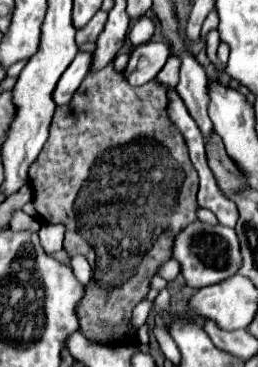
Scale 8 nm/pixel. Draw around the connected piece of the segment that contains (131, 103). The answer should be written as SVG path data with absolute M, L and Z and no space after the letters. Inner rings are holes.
M114 63L90 73L70 103L56 107L48 141L34 165L30 165L28 179L38 215L50 223L62 223L66 227L64 249L70 255L86 255L92 265L94 281L86 285L86 295L78 309L82 335L96 345L134 343L132 309L146 299L150 279L172 257L174 237L198 219L196 211L200 209L196 201L198 173L190 163L182 133L168 117L168 85L154 79L146 85L132 87L124 73L114 69ZM108 211L110 231L102 231L104 221L108 227Z

